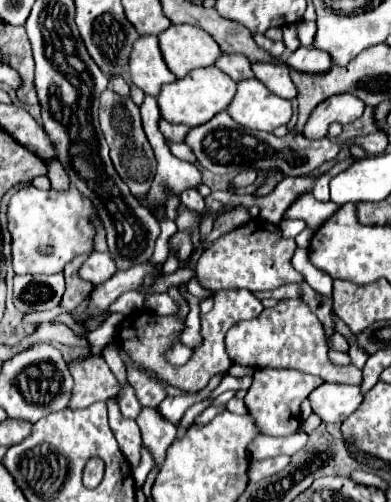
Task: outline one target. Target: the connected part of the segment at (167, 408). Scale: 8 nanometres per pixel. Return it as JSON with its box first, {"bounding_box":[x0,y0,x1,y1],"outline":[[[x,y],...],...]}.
{"bounding_box":[158,376,220,424],"outline":[[[214,376],[212,378],[212,382],[202,390],[202,392],[198,392],[196,396],[166,396],[162,402],[160,402],[160,406],[158,406],[158,410],[160,410],[160,414],[166,418],[166,420],[170,420],[172,424],[176,424],[178,420],[180,420],[180,416],[186,412],[186,408],[188,406],[192,406],[194,402],[200,402],[200,400],[204,400],[218,384],[220,384],[220,376]]]}

